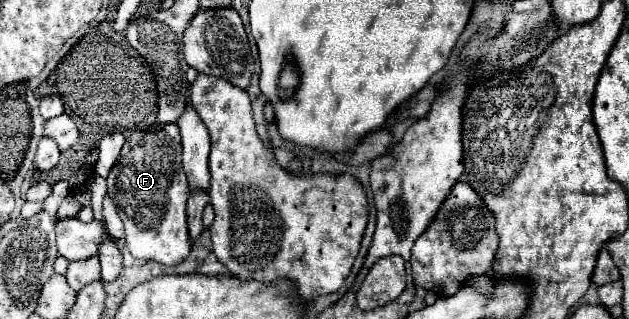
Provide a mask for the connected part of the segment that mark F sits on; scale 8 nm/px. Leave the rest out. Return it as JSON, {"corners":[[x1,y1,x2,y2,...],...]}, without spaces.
{"corners":[[154,124,148,130,132,132,106,178,106,186,124,222,126,246,134,258,172,266,190,254,192,240,186,226,186,200,190,190,182,170,182,146,176,124]]}

